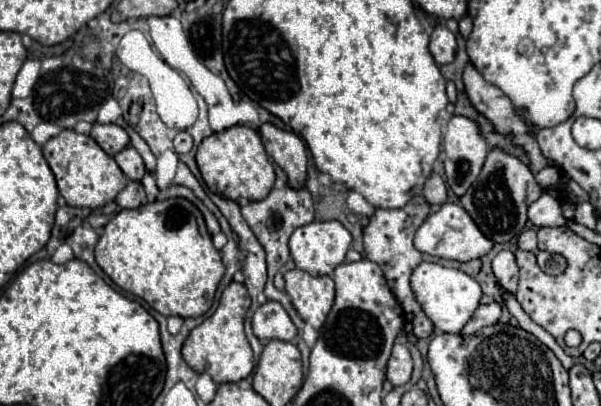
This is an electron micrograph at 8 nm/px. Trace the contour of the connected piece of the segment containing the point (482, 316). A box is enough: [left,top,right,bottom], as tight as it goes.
[461,303,501,335]

